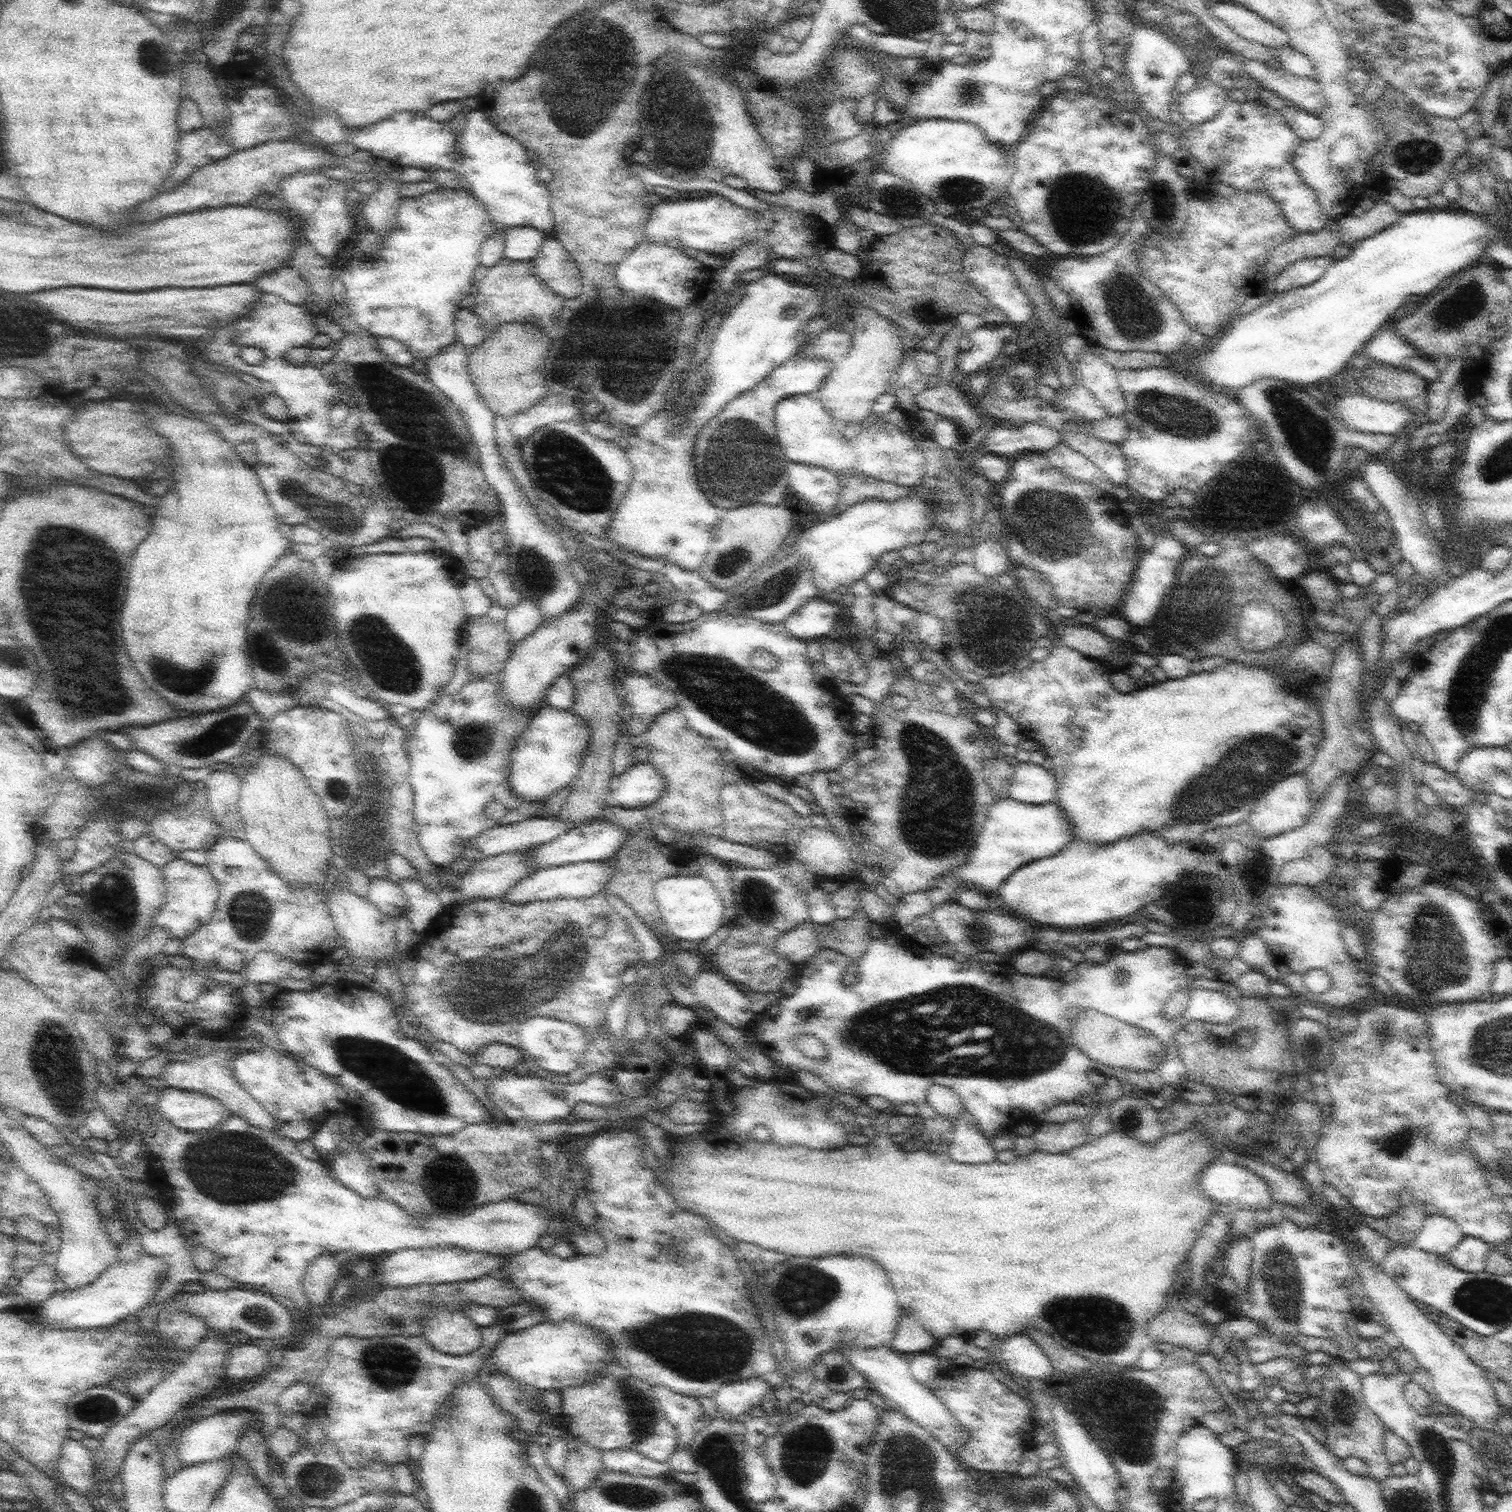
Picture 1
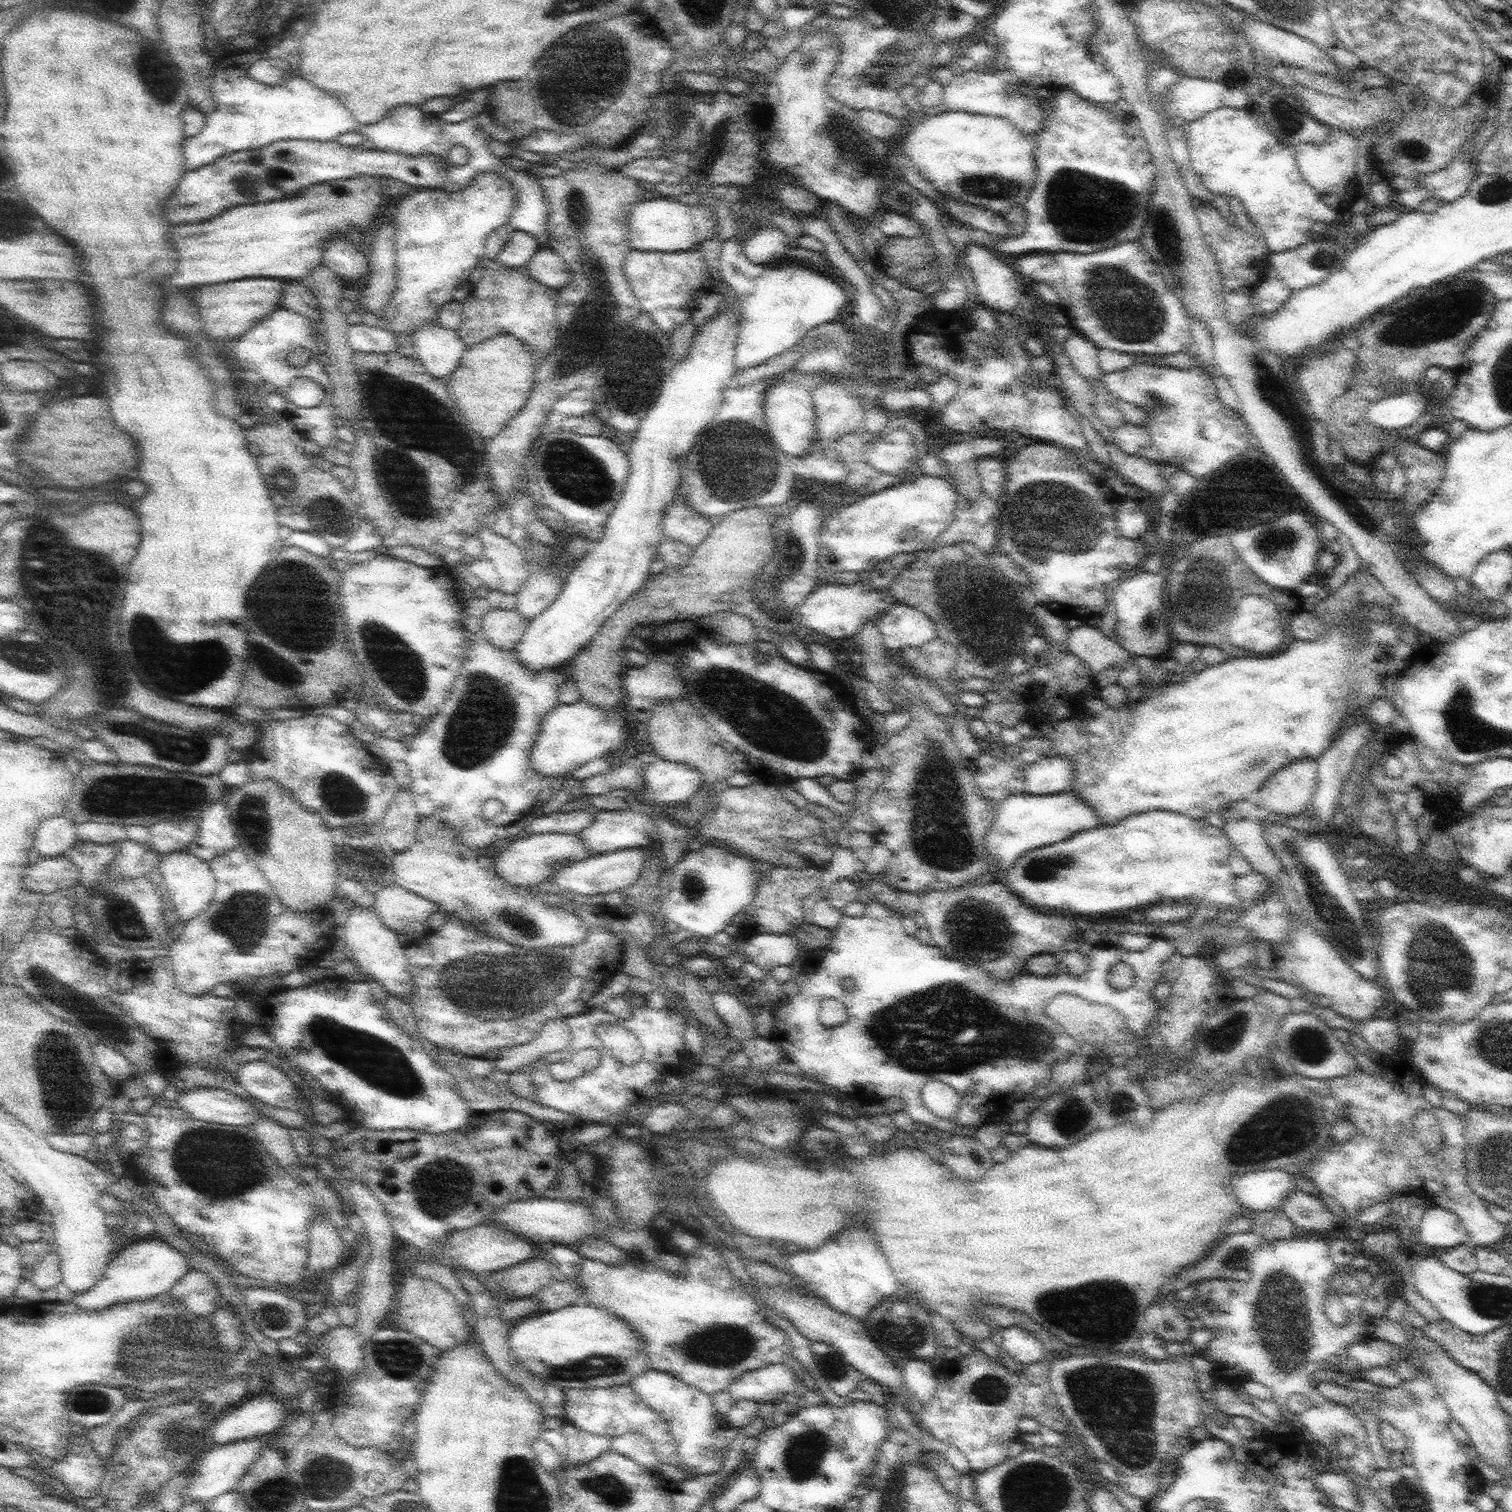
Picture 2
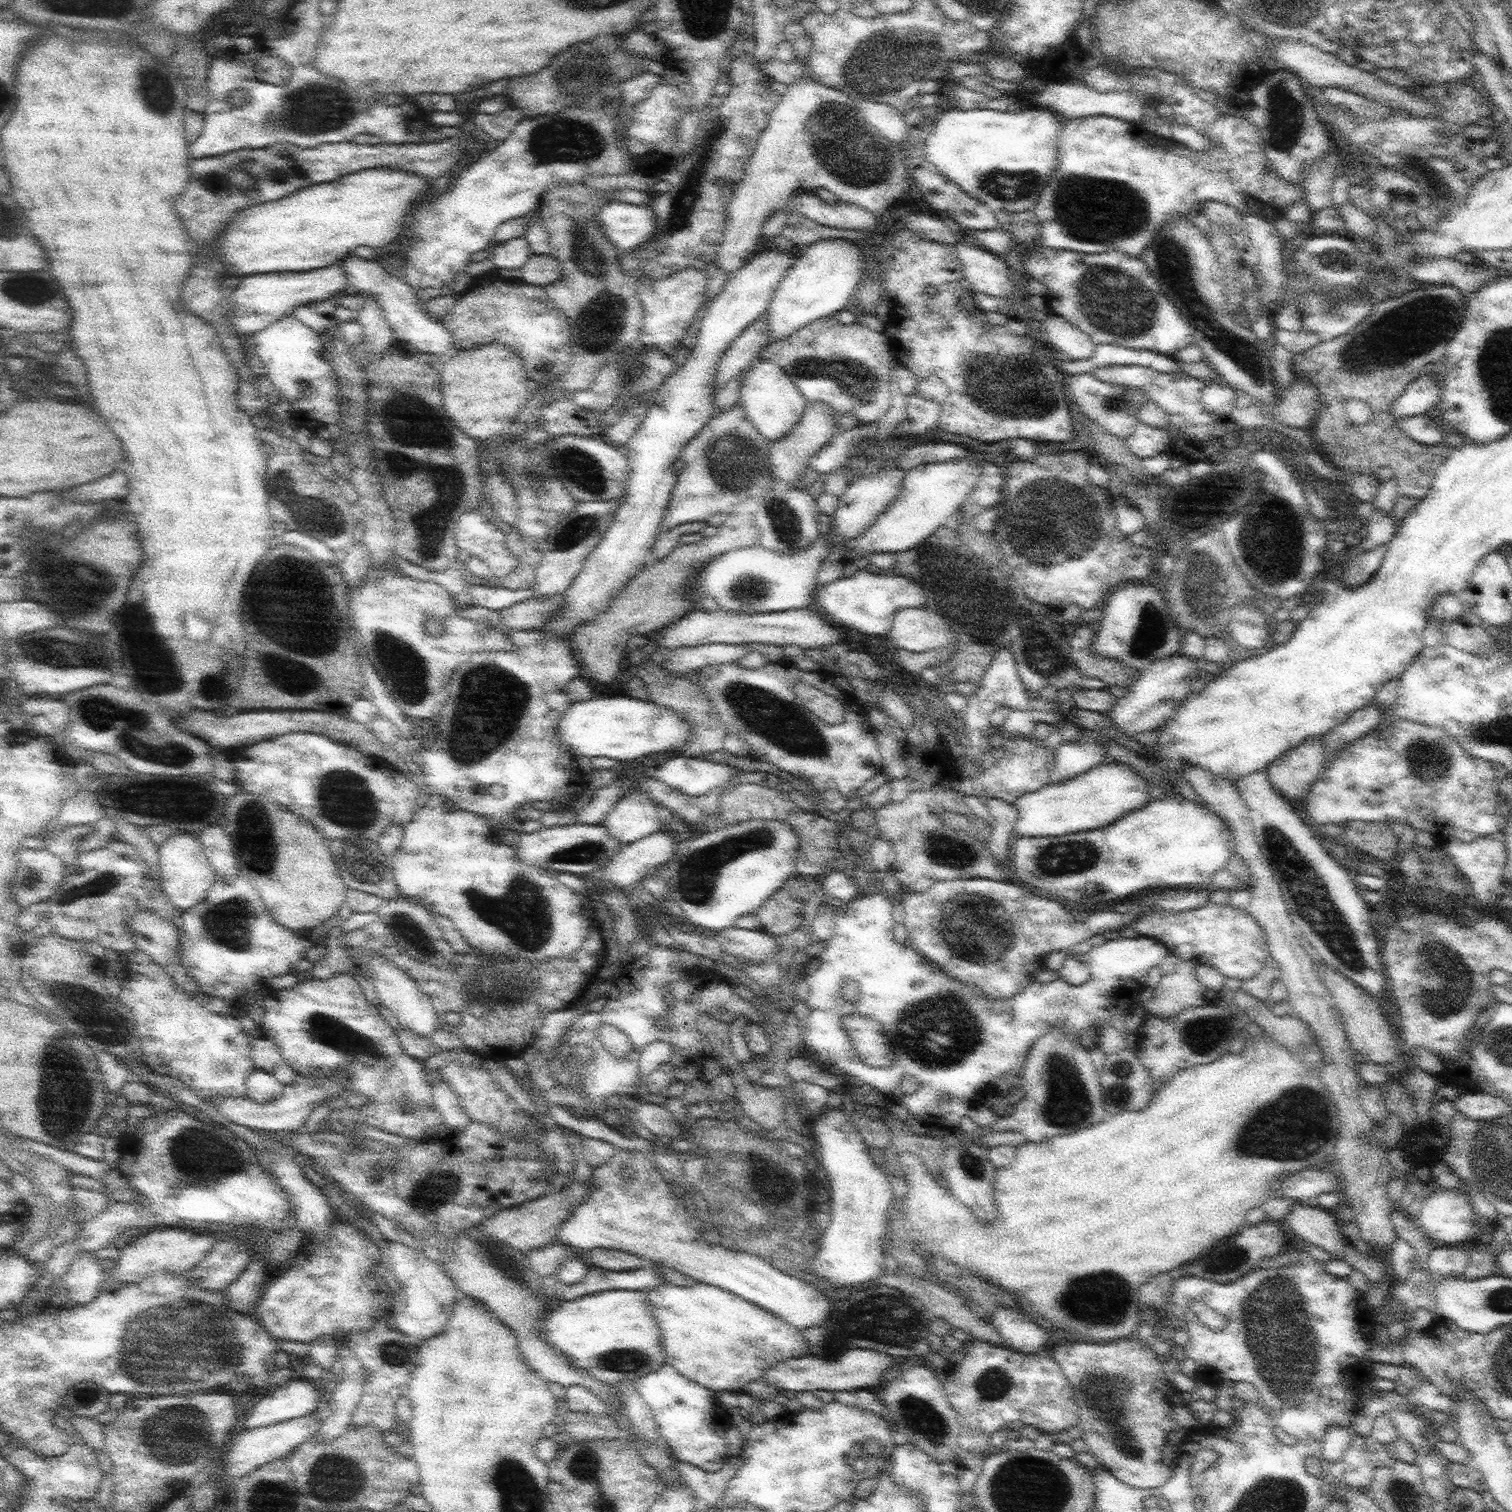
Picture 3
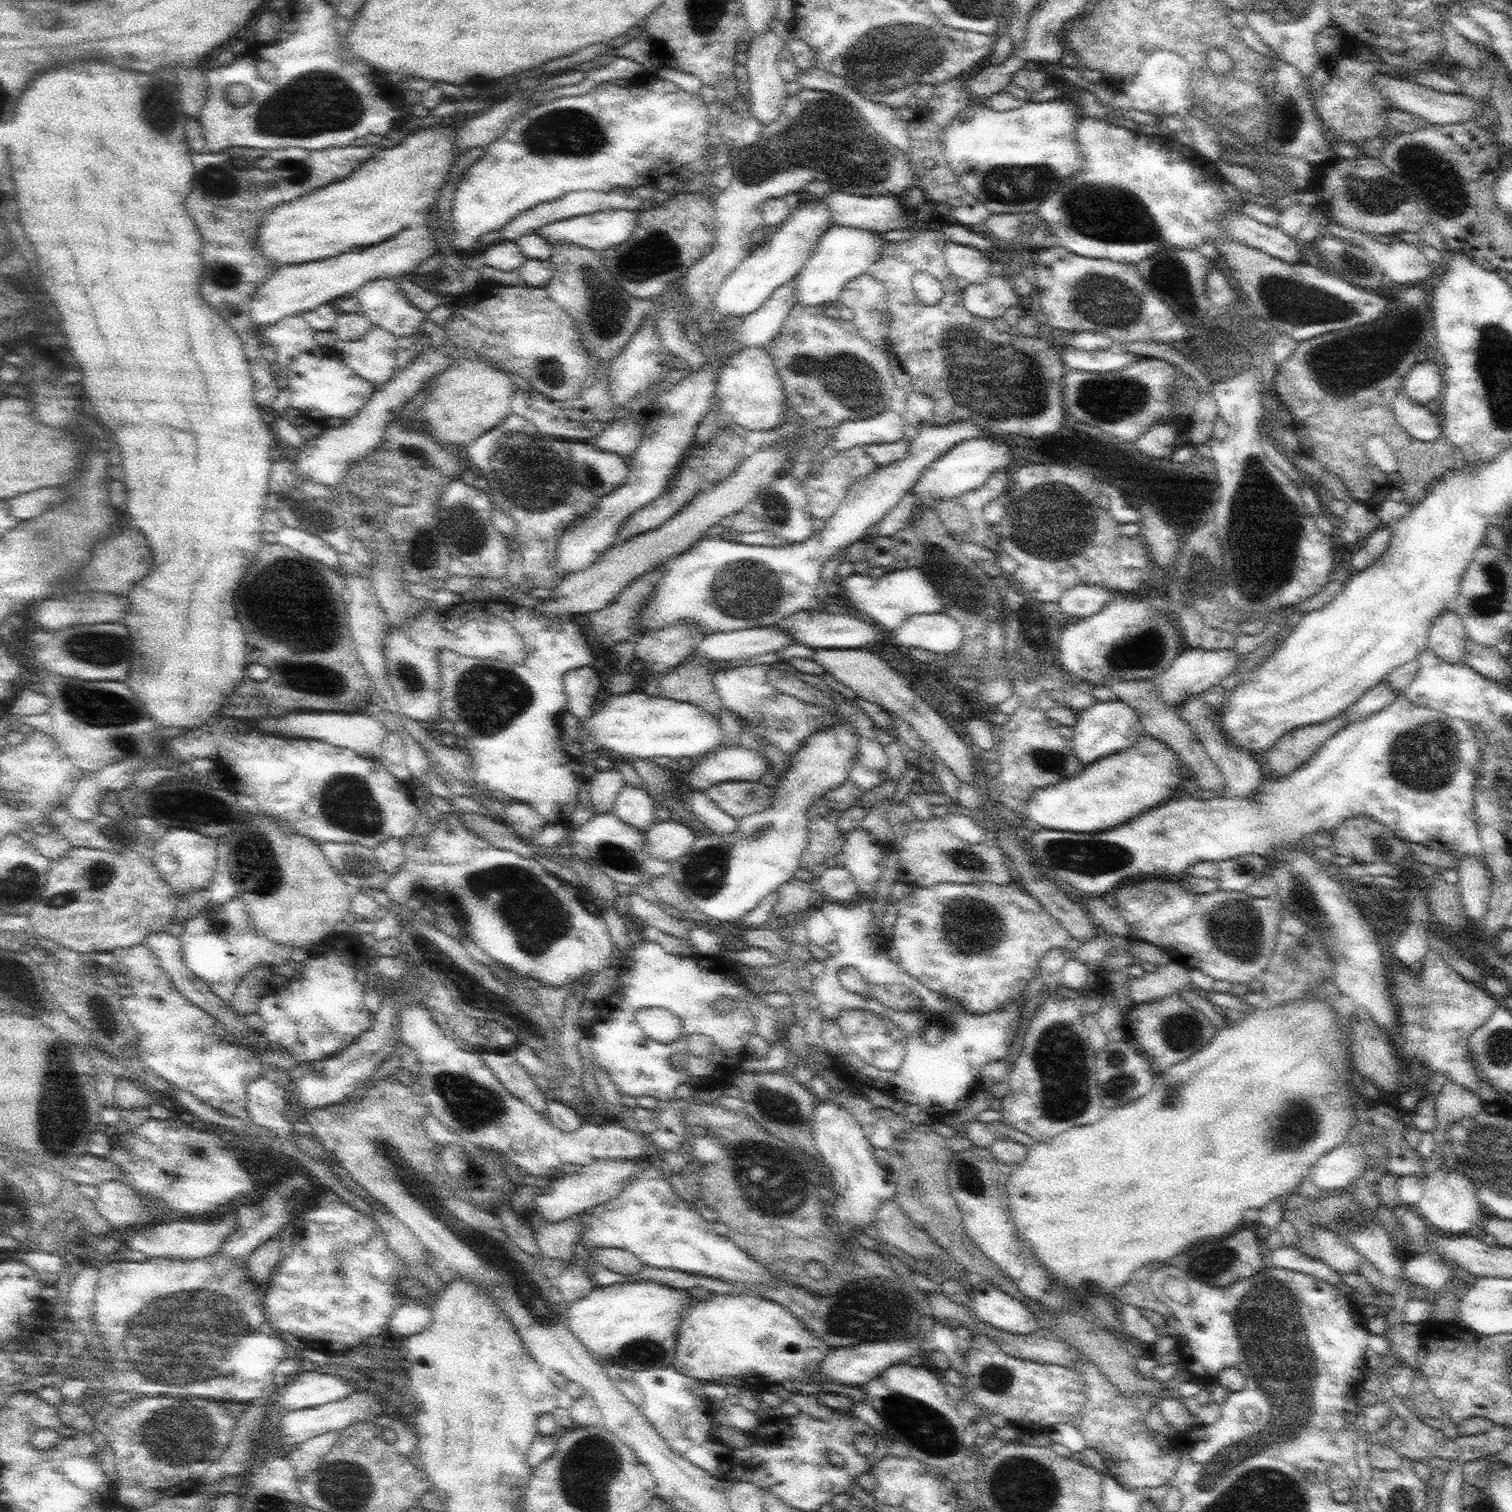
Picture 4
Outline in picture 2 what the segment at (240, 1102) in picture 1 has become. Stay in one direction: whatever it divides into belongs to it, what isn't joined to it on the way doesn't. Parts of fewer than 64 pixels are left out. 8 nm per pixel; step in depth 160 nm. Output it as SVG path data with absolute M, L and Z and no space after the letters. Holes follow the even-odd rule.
M261 1113L257 1118L256 1137L260 1140L276 1162L288 1173L301 1172L301 1160L291 1142L289 1130L271 1117Z

